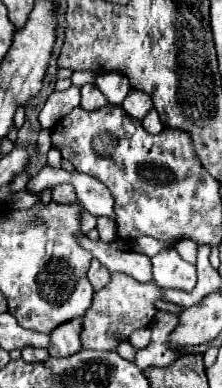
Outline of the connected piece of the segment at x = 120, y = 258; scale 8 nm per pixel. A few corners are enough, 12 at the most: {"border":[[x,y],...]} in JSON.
{"border":[[90,241],[84,247],[112,273],[136,281],[152,279],[152,261],[144,253],[112,243]]}

